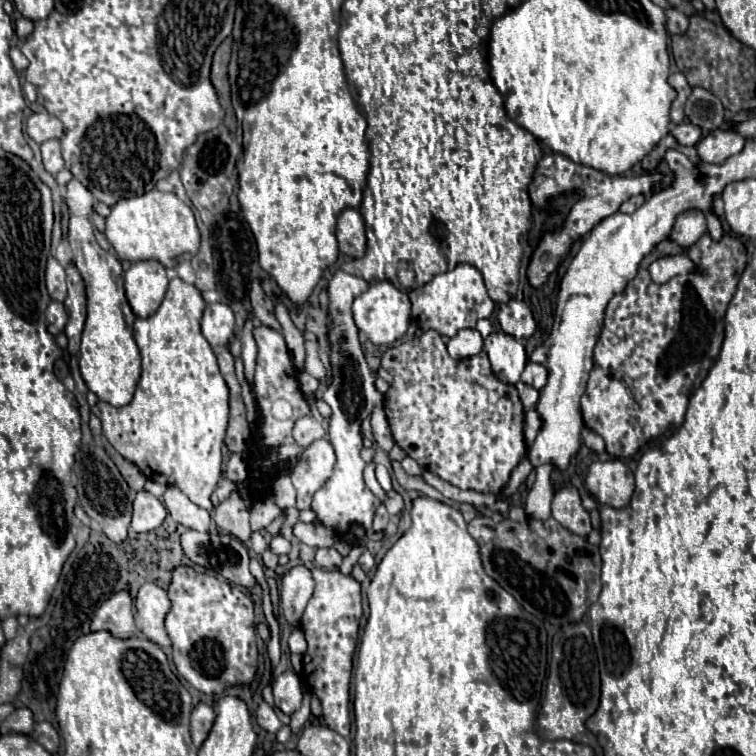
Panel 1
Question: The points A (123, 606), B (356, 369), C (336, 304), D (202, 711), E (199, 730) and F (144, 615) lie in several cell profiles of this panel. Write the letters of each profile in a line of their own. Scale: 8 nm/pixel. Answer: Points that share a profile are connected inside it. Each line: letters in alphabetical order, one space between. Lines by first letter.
A
B C
D E
F

